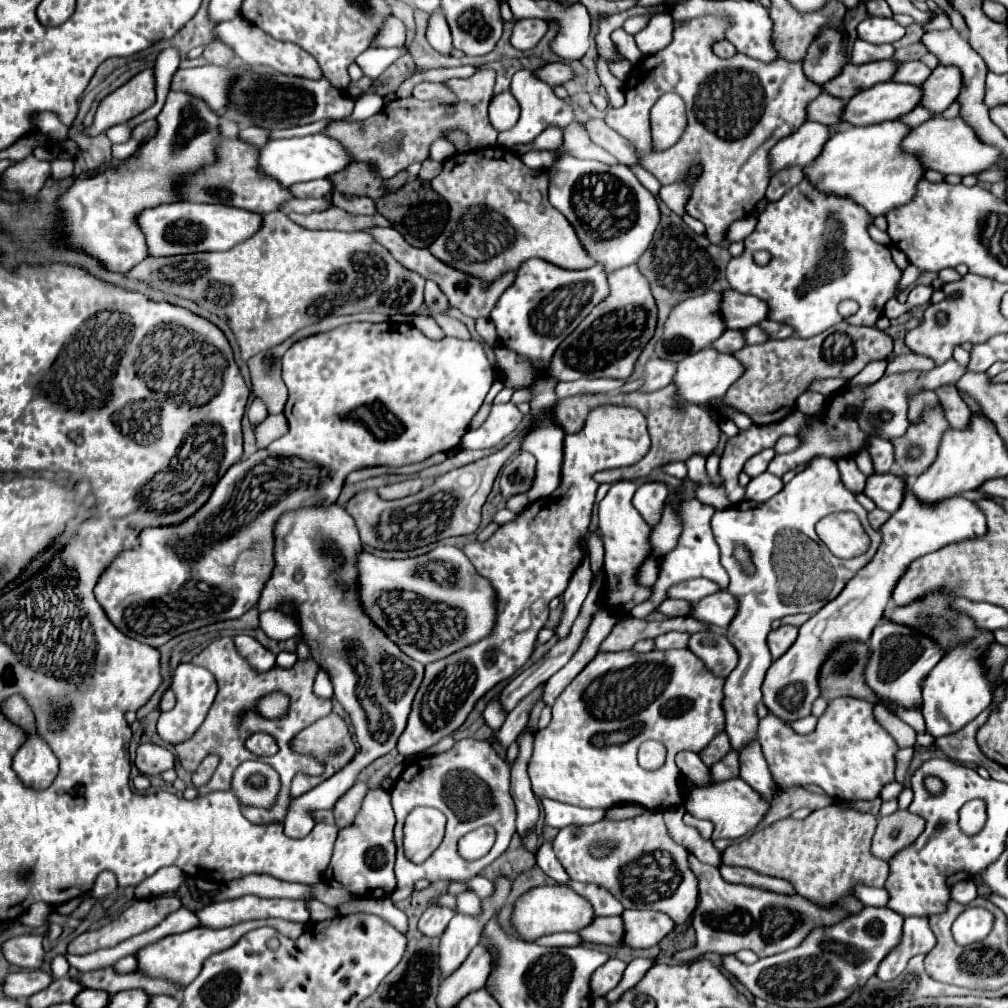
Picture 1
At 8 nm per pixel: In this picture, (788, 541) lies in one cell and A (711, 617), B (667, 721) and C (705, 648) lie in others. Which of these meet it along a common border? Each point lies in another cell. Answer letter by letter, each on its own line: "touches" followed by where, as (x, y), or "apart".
A: touches (736, 607)
B: touches (722, 706)
C: touches (735, 651)

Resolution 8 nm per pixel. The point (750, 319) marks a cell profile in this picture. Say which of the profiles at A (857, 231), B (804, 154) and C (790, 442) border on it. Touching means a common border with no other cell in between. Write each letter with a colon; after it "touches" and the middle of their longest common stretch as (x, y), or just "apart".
A: touches (754, 296)
B: apart
C: apart

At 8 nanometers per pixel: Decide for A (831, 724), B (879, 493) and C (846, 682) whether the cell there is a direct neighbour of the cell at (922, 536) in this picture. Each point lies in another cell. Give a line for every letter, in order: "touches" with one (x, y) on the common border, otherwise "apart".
A: touches (778, 716)
B: touches (901, 502)
C: touches (827, 656)

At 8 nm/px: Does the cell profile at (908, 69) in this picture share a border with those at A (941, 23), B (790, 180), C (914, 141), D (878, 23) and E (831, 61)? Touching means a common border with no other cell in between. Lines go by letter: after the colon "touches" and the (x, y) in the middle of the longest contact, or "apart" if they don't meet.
A: apart
B: apart
C: apart
D: apart
E: apart

